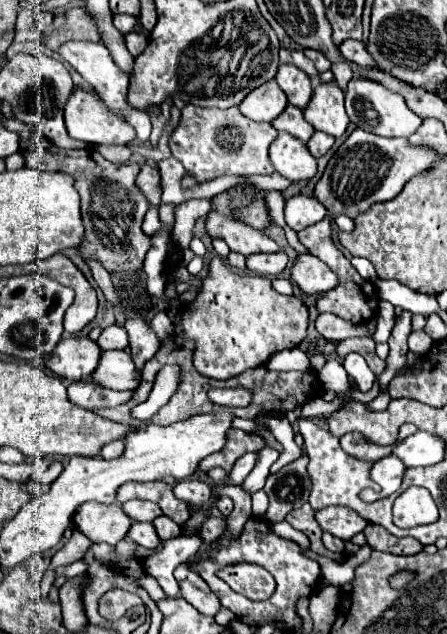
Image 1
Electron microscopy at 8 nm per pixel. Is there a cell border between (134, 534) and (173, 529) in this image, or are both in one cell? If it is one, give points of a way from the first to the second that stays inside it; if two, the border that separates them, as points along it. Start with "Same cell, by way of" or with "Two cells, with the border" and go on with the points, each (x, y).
Two cells, with the border (153, 523), (153, 526), (155, 527), (155, 530), (157, 531), (157, 534), (159, 535), (159, 538), (161, 538), (162, 541)

